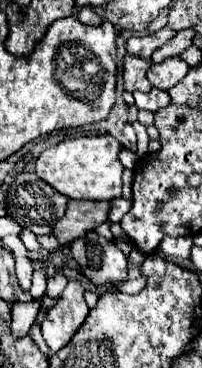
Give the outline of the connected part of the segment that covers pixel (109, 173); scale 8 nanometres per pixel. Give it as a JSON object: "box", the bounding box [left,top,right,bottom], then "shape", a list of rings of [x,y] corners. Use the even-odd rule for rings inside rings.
{"box":[36,134,122,200],"shape":[[[110,134],[64,140],[44,150],[36,160],[36,174],[54,190],[76,200],[112,200],[122,194],[122,164],[118,160],[120,142]]]}

